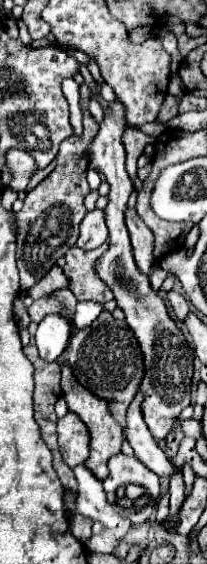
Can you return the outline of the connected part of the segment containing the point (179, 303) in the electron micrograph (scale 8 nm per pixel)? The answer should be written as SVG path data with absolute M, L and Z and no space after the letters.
M174 290L168 292L168 302L170 302L170 306L172 306L172 310L174 310L174 314L176 314L178 320L184 320L186 314L190 312L190 308L188 308L188 300L186 300L182 294L174 292Z

